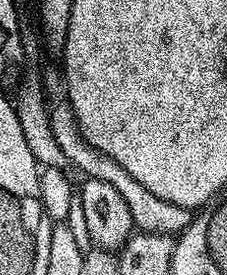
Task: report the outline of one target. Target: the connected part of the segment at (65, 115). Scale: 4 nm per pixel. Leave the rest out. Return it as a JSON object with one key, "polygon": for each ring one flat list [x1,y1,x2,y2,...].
{"polygon":[[60,95,53,101,51,98,47,111,47,126,53,129,54,140,62,149,63,154,66,155,69,166,72,169,76,168,80,173,84,173,85,178,93,177,94,179,102,179,106,183,114,183,118,195,122,195,122,199,126,199,126,207,130,207,133,226,139,232,172,237,179,235,192,222,193,214,189,209,178,207,178,203,166,203,166,199,158,199,158,195,154,195,154,191,146,191,146,187,142,187,142,183,138,183,134,179,134,175,130,175,117,161,110,159,110,155,98,151,98,147,94,147,82,135,67,96]]}

